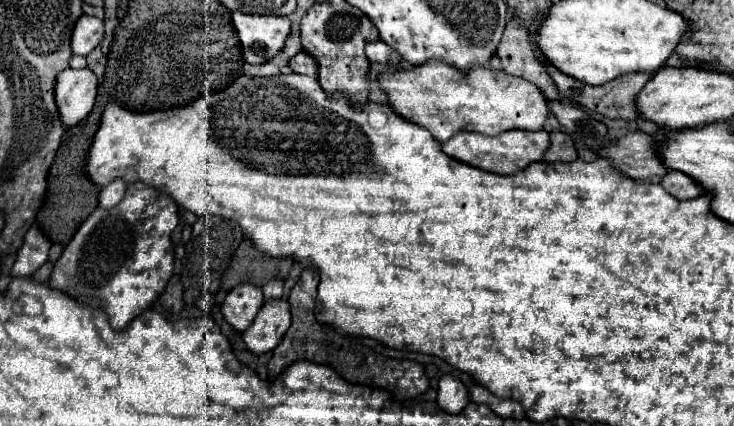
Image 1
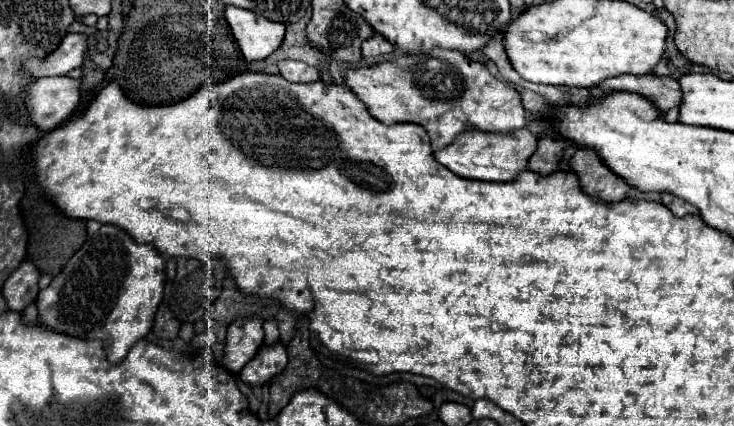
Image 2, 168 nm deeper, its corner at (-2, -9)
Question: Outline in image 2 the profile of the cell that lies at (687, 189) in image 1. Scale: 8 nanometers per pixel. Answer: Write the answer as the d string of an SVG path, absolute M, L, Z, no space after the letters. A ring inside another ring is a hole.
M663 194L663 200L661 200L675 216L687 216L687 214L699 214L699 210L693 206L693 204L689 204L689 202L685 202L685 200L681 200L681 198L677 198L677 196L673 196L673 194Z

